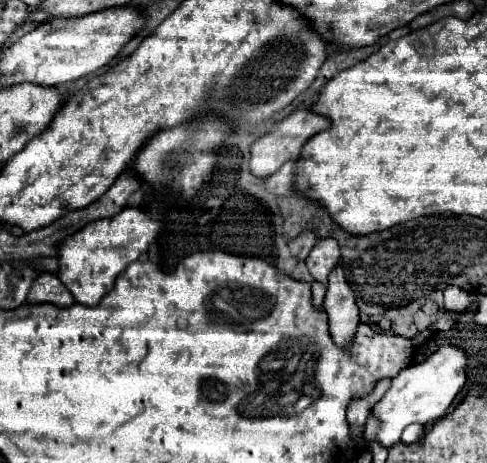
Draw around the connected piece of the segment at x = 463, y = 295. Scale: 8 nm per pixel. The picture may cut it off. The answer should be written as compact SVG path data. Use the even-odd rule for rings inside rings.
M447 287L445 289L445 309L447 311L467 311L471 305L471 295L459 287Z

